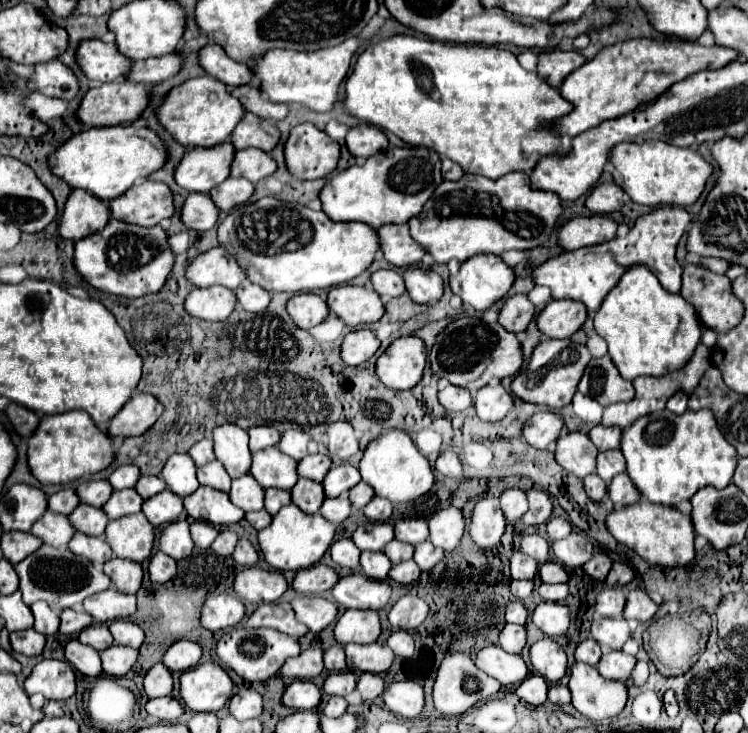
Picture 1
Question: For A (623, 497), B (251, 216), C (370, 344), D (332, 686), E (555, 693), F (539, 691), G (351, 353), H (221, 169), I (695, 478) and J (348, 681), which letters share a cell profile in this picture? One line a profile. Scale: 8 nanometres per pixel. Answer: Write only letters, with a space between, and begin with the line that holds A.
A
B
C G
D J
E
F
H
I

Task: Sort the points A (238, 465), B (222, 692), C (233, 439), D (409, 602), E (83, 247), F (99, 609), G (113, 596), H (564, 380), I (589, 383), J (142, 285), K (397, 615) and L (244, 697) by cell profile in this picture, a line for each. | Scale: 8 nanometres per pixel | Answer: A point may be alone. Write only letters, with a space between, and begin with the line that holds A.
A C
B
D K
E J
F G
H
I
L

